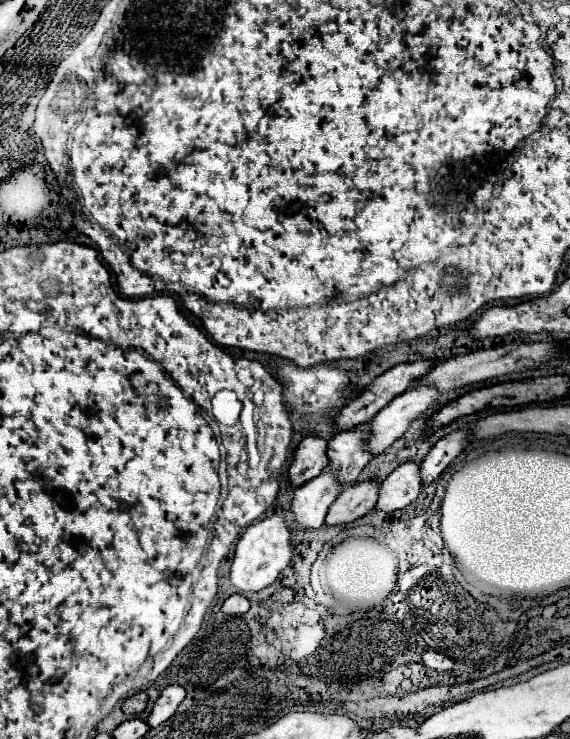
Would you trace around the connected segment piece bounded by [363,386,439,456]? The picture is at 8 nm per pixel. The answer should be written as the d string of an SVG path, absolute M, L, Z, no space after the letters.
M431 386L407 390L401 396L393 398L383 410L379 410L369 422L363 424L363 428L369 432L369 452L373 456L383 454L397 438L403 436L409 422L429 410L435 400L439 400L439 392Z

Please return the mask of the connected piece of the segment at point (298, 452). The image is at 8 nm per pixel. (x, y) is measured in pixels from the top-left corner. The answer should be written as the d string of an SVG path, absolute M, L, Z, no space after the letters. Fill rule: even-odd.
M303 438L293 452L293 460L289 466L289 484L293 488L299 488L307 480L319 476L329 464L325 452L327 442L323 438Z

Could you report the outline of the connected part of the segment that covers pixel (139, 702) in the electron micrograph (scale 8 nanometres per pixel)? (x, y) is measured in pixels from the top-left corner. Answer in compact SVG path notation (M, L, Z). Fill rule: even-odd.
M137 692L133 696L129 696L125 702L123 702L123 712L133 716L133 714L139 714L143 712L147 706L147 694L145 692Z

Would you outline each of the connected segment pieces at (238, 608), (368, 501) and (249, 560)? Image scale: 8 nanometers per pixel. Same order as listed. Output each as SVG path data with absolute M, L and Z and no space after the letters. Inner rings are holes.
M239 594L229 596L229 598L221 604L221 612L223 612L223 614L231 614L231 616L245 614L247 610L249 610L249 600L247 600L245 596L239 596Z
M353 484L345 488L339 498L329 506L325 526L349 524L373 510L373 504L377 502L377 488L379 484Z
M281 516L265 518L253 526L249 526L235 546L233 564L229 570L229 580L243 592L257 592L267 588L275 582L279 572L291 562L293 544L291 544L291 530Z

